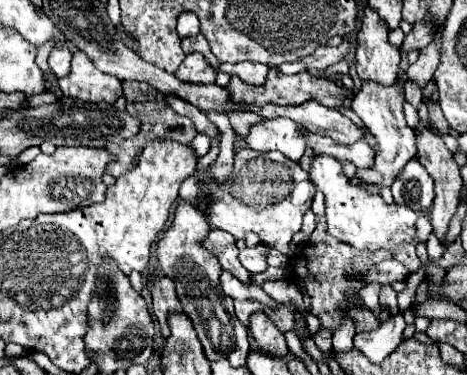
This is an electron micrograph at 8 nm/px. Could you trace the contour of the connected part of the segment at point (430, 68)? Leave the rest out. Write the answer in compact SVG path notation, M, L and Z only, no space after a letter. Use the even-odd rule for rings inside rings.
M442 29L436 31L434 41L422 49L418 61L414 65L410 65L406 71L406 81L416 83L420 89L424 89L430 83L430 79L440 63L440 33L442 33Z

